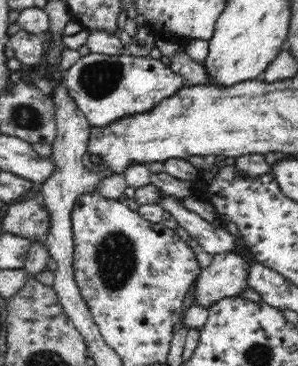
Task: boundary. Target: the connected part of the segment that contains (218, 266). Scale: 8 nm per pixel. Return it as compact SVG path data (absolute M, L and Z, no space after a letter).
M240 232L233 235L233 240L235 240L235 249L233 251L214 254L211 264L199 272L198 278L196 279L197 286L194 304L209 307L215 301L223 299L223 297L233 296L241 296L241 298L255 303L264 302L260 293L257 293L252 288L248 288L249 270L253 261L251 251L248 249L248 245L246 245L246 241L244 241L244 237L240 235Z

